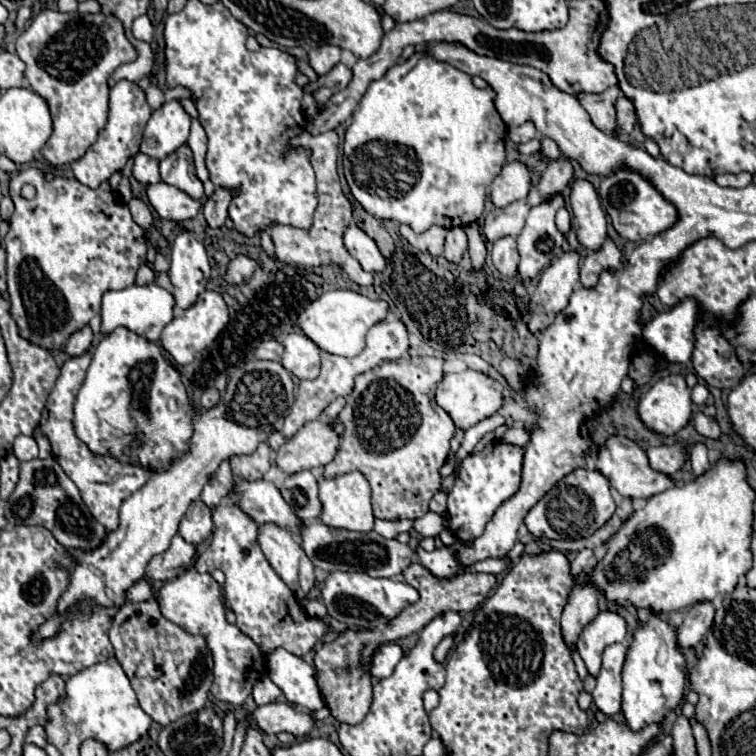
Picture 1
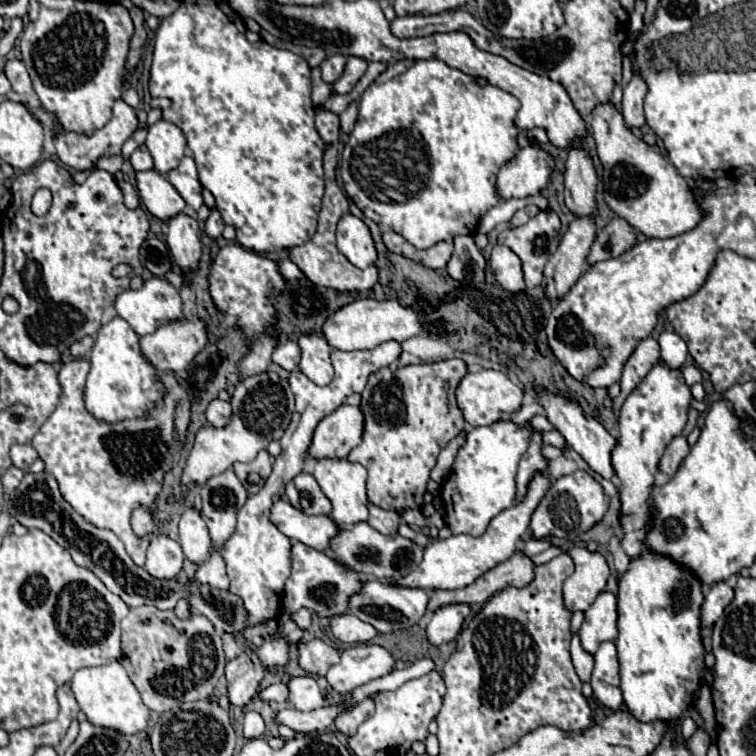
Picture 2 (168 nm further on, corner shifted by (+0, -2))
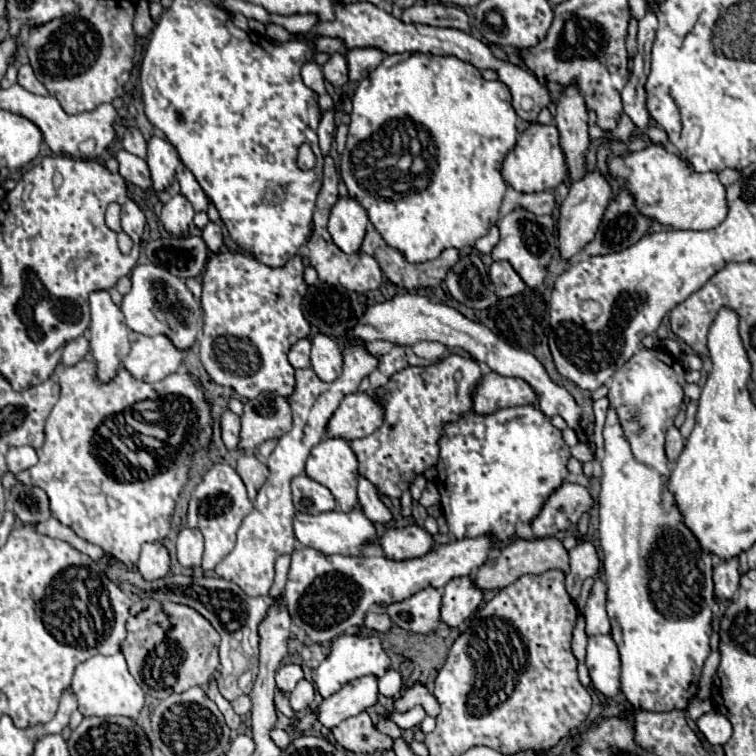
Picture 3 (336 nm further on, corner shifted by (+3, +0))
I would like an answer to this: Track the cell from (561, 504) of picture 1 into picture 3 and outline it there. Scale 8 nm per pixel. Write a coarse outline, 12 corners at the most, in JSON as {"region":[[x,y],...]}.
{"region":[[565,481],[531,523],[535,537],[551,525],[569,529],[593,507],[589,491]]}

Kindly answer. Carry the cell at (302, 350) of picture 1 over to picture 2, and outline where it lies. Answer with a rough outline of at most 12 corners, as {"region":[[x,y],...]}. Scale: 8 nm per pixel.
{"region":[[322,335],[298,339],[298,369],[316,385],[332,381],[330,347]]}

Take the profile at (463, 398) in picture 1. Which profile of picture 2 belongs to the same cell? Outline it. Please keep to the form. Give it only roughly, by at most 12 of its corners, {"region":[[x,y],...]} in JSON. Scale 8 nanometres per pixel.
{"region":[[502,371],[468,373],[456,405],[470,427],[510,419],[524,391]]}

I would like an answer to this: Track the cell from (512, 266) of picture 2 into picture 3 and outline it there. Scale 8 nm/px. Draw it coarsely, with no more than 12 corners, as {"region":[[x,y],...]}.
{"region":[[507,261],[489,269],[495,293],[505,299],[525,291],[523,279]]}

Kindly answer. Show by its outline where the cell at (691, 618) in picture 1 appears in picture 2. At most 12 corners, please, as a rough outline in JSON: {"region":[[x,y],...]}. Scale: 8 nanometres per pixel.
{"region":[[724,581],[708,587],[700,625],[712,627],[734,597]]}

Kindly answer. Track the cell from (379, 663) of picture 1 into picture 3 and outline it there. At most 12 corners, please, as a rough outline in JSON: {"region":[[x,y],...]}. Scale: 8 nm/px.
{"region":[[341,635],[311,677],[319,695],[369,673],[391,659],[377,635]]}

